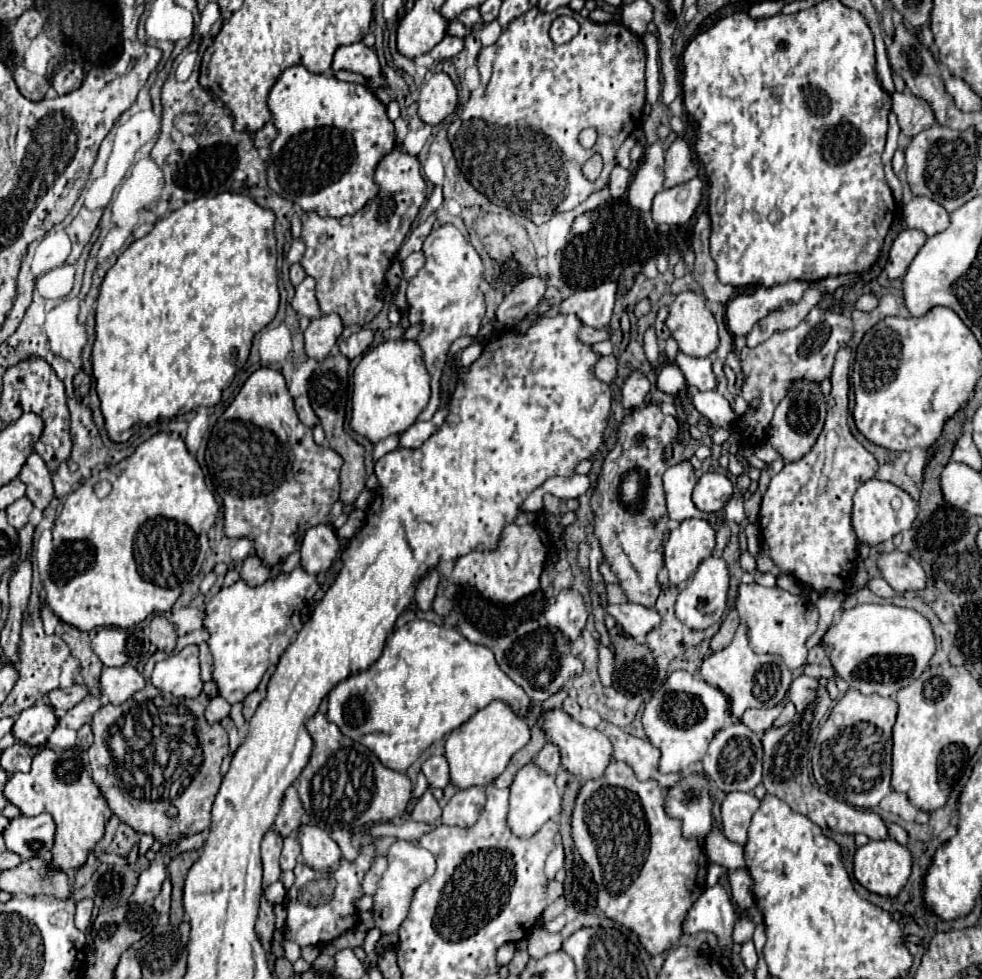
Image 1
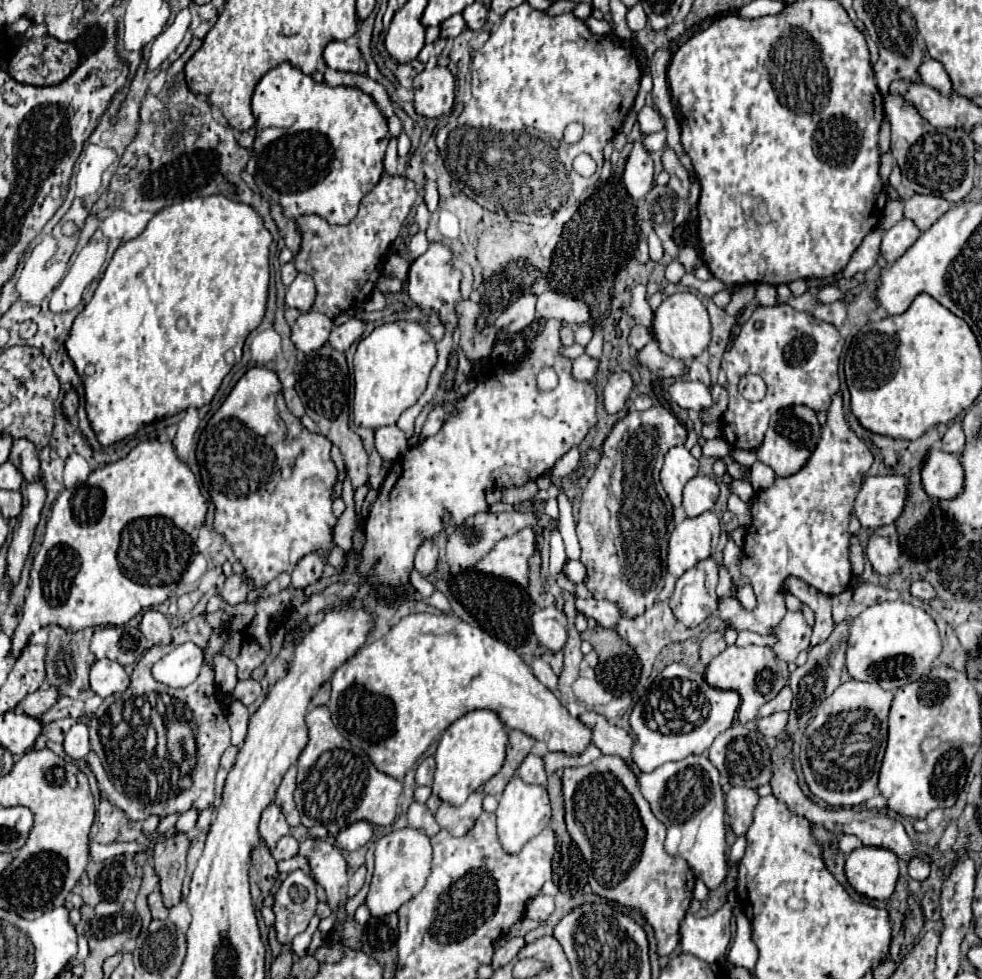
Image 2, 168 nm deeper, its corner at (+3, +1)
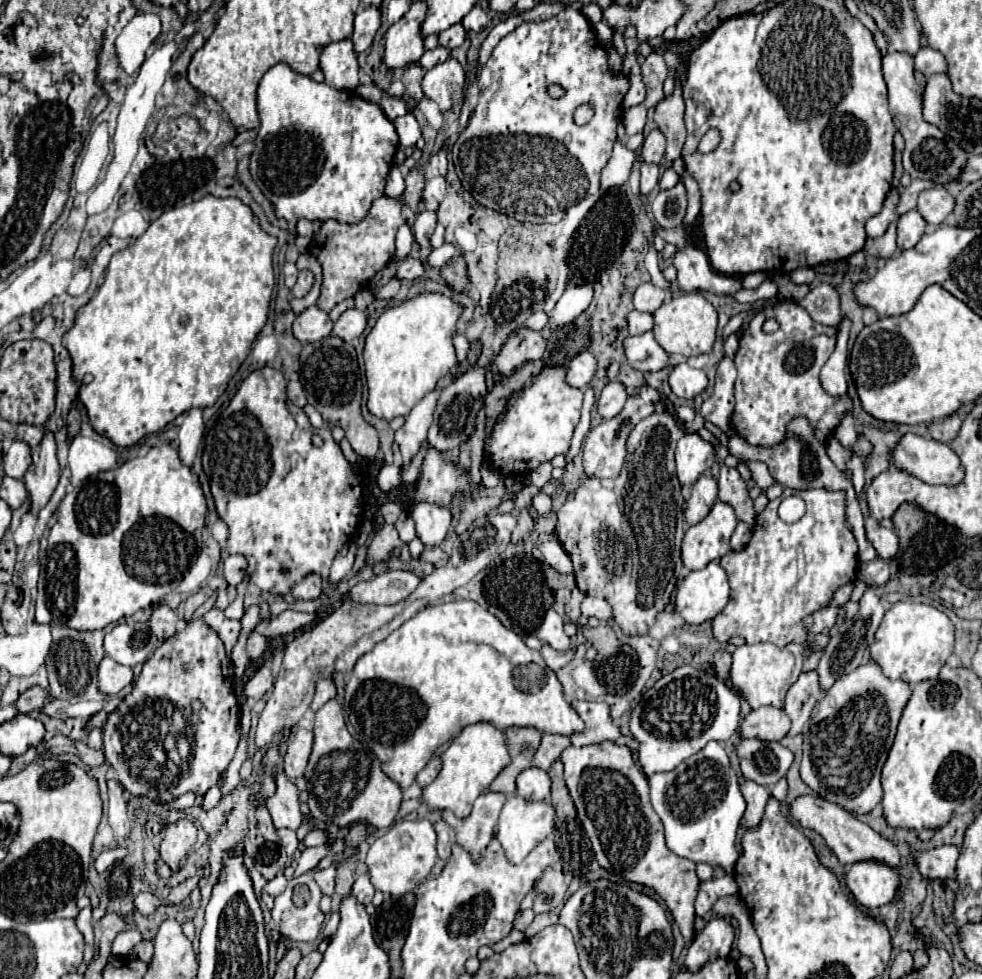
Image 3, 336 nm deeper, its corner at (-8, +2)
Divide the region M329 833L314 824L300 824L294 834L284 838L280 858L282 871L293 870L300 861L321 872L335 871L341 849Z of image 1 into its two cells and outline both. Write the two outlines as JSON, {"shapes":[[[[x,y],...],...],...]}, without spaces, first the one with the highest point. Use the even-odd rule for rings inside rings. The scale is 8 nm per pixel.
{"shapes":[[[[307,822],[295,832],[302,848],[301,861],[321,872],[335,871],[341,859],[341,849],[329,833]]],[[[296,834],[284,838],[280,858],[280,868],[282,871],[293,870],[295,865],[302,860],[302,848],[297,840]]]]}

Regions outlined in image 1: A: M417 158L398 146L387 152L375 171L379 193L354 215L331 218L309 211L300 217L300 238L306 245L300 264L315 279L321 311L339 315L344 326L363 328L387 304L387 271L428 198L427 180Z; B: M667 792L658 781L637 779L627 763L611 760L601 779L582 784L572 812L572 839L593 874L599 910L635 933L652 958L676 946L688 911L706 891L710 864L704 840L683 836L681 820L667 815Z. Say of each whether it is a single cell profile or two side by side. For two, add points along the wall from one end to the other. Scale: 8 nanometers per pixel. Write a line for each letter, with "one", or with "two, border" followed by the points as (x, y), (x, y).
A: one
B: one

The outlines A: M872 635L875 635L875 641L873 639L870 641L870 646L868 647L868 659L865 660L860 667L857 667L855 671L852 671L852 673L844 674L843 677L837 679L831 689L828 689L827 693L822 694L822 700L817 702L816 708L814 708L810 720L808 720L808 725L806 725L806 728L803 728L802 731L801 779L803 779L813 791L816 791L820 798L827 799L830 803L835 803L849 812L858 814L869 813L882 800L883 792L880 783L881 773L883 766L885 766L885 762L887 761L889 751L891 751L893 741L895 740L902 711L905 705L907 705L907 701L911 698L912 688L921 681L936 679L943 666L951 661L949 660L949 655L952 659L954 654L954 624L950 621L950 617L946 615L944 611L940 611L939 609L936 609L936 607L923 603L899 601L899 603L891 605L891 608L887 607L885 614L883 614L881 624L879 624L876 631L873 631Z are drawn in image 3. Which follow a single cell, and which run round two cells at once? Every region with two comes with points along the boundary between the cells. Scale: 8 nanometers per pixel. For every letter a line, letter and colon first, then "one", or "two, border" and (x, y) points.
A: two, border (868, 659), (872, 660), (886, 676), (904, 680), (912, 687)

